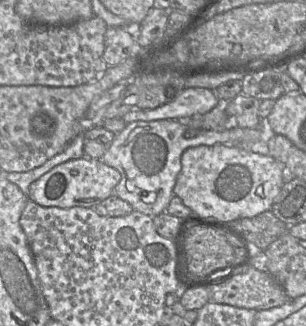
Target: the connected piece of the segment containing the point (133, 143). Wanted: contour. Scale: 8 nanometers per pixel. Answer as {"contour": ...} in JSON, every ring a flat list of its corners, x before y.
{"contour":[[165,119,156,121,135,121,128,123,123,131,115,135,113,142,108,146,101,160,106,165,113,167,121,174,121,180,114,189,114,194,128,202,133,210,155,217,167,210,174,195,173,189,177,177,181,171,181,156,185,150,201,145,212,146,223,144,229,147,237,147,249,150,250,146,260,141,262,132,260,129,235,127,223,131,190,129,186,122,178,119]]}

